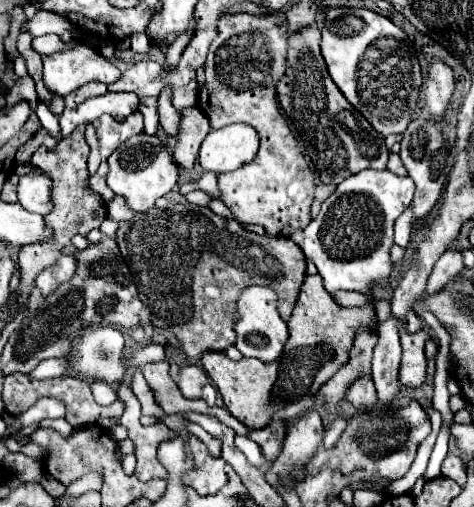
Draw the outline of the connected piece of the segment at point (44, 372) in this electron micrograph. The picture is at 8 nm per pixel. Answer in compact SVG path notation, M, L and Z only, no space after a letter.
M51 358L51 360L43 360L29 376L33 380L39 378L55 378L55 376L64 376L67 370L67 362L63 358Z

